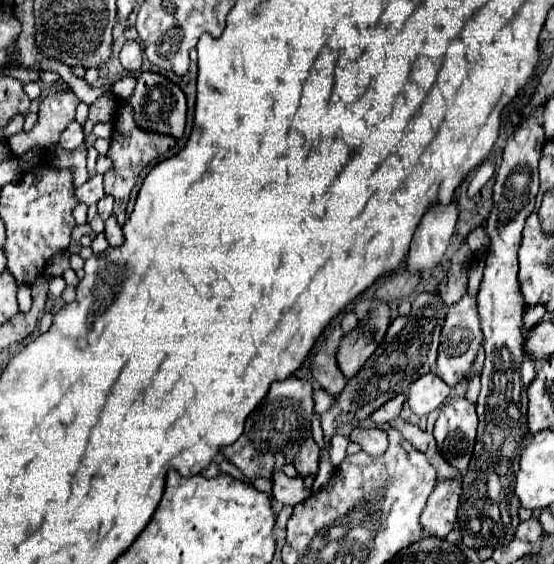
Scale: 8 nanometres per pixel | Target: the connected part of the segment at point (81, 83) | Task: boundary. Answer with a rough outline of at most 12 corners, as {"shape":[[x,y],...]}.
{"shape":[[46,58],[44,70],[54,70],[80,102],[94,104],[112,86],[92,88],[70,68]]}

